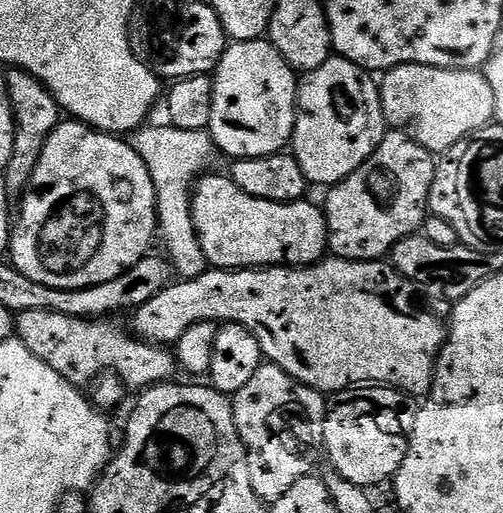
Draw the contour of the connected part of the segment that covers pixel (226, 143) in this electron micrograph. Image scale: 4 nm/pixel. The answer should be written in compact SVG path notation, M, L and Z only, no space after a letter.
M267 40L258 42L232 42L222 56L212 78L214 104L210 112L208 130L217 151L229 154L229 159L265 158L281 153L291 143L296 127L296 92L298 74Z

